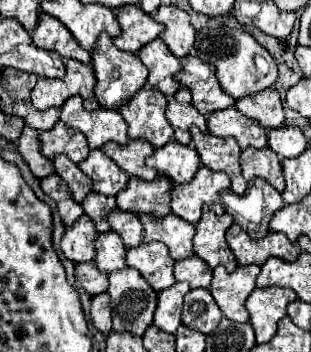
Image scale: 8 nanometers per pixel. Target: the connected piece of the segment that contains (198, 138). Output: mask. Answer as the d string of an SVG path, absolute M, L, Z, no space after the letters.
M196 126L190 128L192 134L192 142L196 152L200 154L200 160L204 166L208 166L210 170L220 170L226 172L230 182L232 182L232 190L236 194L244 194L246 190L246 180L242 176L240 170L240 146L234 138L216 138L212 134L202 134Z

